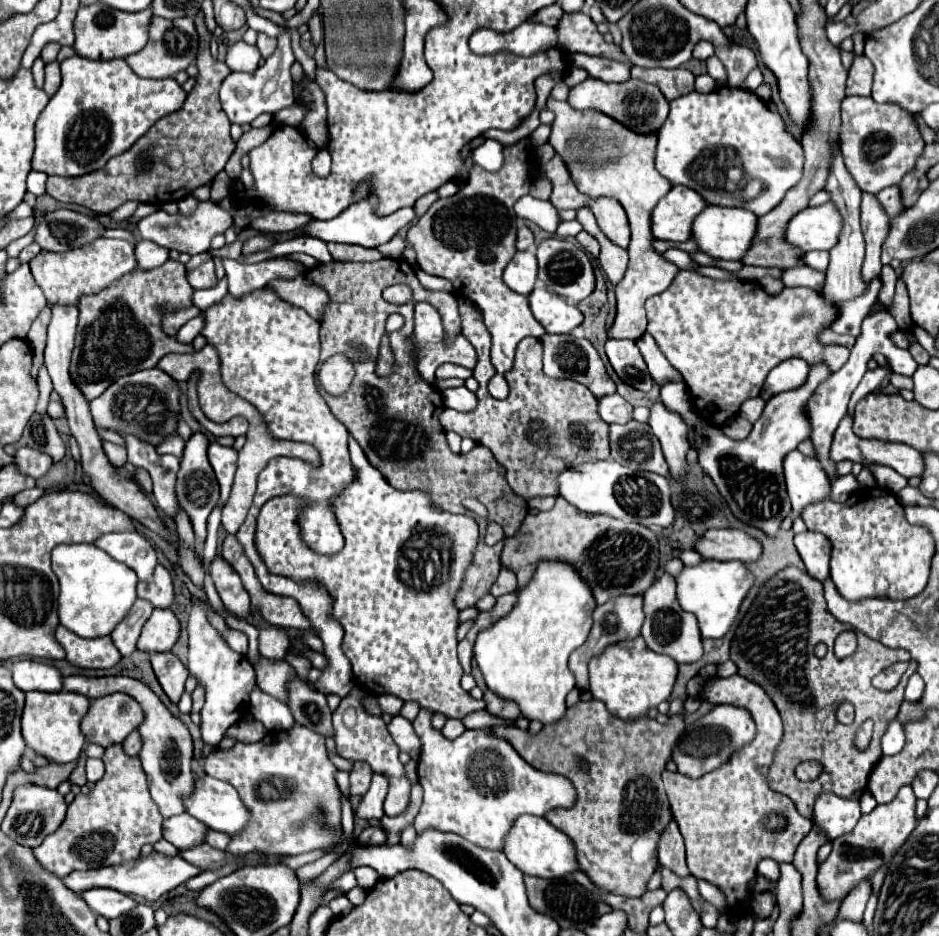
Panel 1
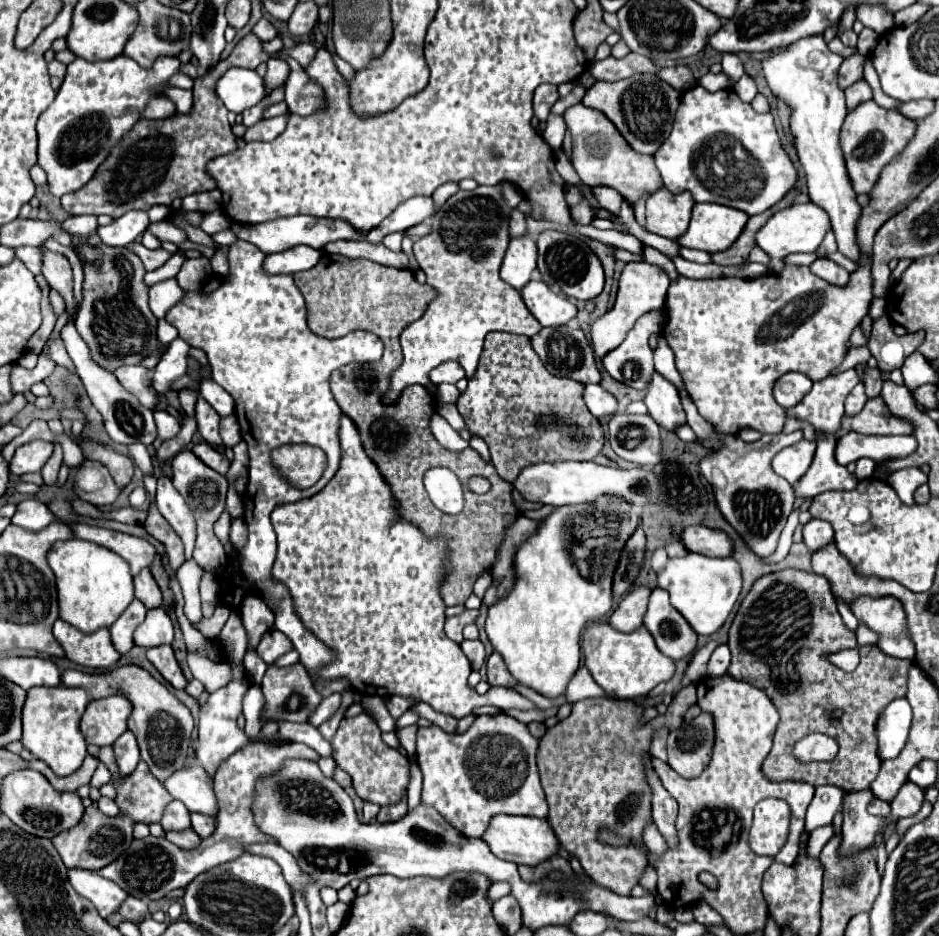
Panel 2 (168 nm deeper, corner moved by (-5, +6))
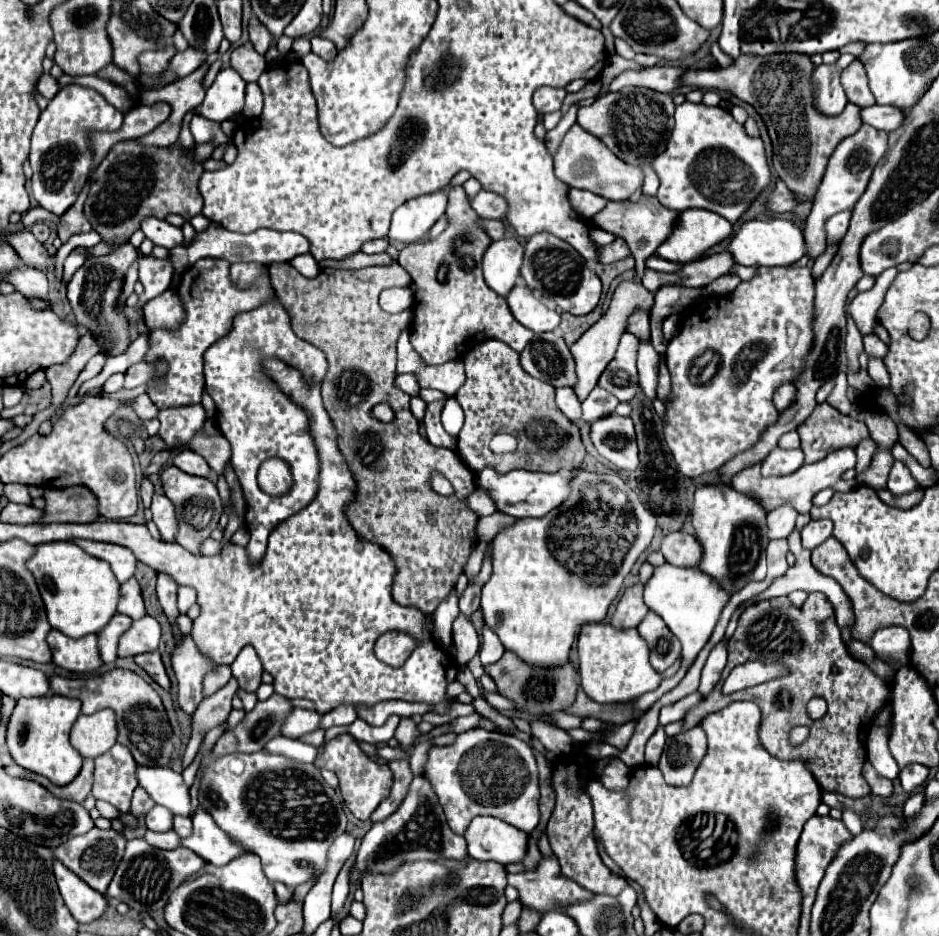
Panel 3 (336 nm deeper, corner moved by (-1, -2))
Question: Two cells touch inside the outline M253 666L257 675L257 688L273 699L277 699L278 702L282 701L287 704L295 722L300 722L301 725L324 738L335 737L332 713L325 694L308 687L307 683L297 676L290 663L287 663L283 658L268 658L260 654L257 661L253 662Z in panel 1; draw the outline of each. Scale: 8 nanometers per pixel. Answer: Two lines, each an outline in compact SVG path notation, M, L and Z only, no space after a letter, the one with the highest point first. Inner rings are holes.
M263 654L253 662L253 666L257 675L257 688L278 702L287 704L291 694L290 684L297 677L294 667L283 658L268 658L263 657Z
M299 676L290 684L288 707L295 722L326 738L335 737L332 713L325 694L308 687Z

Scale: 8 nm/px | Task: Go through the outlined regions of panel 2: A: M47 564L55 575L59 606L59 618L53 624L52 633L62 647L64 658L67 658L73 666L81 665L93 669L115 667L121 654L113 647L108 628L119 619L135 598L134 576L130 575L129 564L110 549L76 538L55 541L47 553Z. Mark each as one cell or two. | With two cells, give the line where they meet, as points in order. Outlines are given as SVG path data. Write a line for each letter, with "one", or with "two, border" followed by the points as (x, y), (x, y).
A: two, border (59, 618), (83, 631), (93, 631), (102, 627), (107, 628)

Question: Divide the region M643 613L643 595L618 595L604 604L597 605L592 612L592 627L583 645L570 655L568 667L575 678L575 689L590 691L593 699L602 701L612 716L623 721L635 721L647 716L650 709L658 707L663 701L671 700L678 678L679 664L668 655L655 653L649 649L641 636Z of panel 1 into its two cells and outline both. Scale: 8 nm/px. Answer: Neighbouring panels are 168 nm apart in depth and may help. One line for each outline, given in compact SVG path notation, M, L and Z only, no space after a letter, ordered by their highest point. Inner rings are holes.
M618 595L604 604L597 605L592 612L592 627L583 645L570 655L568 667L575 678L575 689L580 692L589 690L589 663L591 659L605 653L607 647L641 636L643 613L643 595Z
M642 636L610 645L602 655L589 663L589 691L593 699L602 701L612 716L635 721L647 716L650 709L671 700L678 678L679 664L668 655L649 649Z

